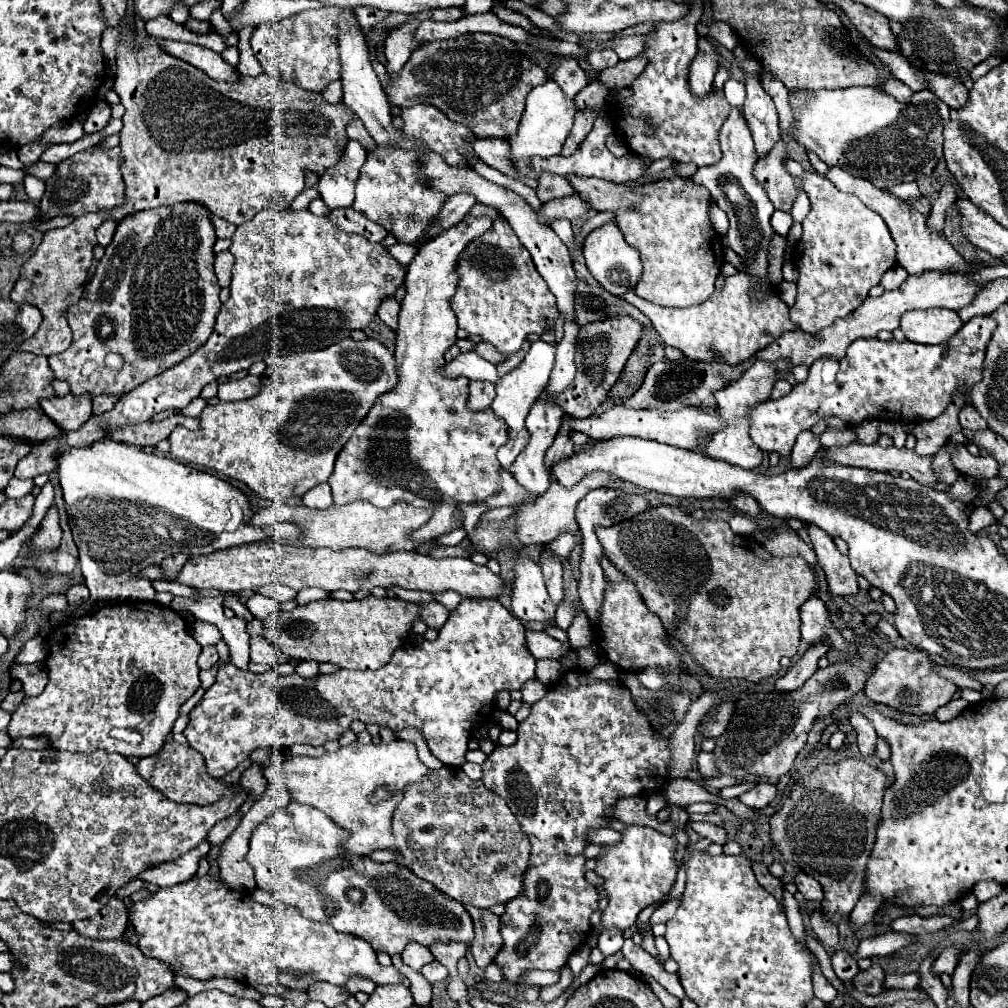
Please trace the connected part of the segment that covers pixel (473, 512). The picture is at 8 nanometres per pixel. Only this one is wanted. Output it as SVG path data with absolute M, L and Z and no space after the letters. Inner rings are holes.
M471 504L471 506L459 506L459 508L463 510L463 516L465 516L465 520L463 520L465 530L469 530L469 526L475 526L477 520L481 518L481 514L489 510L487 504Z

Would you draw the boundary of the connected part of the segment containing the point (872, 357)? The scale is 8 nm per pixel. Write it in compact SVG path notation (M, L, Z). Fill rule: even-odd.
M979 316L963 324L951 340L937 346L909 340L855 340L845 360L837 360L841 368L839 380L835 378L835 382L823 384L821 366L813 364L807 380L795 384L787 396L755 406L749 412L751 438L763 452L777 452L781 458L787 458L795 438L803 430L811 430L819 420L839 418L847 426L857 426L865 420L893 420L901 424L933 420L945 412L955 392L961 392L965 402L971 402L969 392L973 384L981 382L985 348L993 330L995 322L989 316Z

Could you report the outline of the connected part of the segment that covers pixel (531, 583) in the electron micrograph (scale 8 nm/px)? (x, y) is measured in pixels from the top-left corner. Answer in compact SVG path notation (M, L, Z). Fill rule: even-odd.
M515 560L515 582L511 596L511 612L519 620L553 622L555 604L545 590L543 574L537 562Z

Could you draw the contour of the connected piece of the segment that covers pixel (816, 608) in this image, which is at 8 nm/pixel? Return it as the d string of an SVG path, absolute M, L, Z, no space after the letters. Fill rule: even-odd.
M811 596L801 606L801 638L807 644L817 644L821 640L829 640L831 648L845 648L845 640L839 630L833 626L825 602L819 596Z

